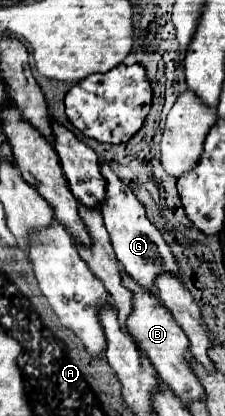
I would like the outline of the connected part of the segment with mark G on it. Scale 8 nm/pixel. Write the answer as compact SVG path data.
M101 160L99 164L101 164L101 172L105 176L105 182L107 182L107 194L105 194L105 202L101 206L101 214L105 218L105 228L109 232L115 256L135 282L139 282L145 290L151 290L155 294L155 278L159 276L159 272L169 270L179 278L177 262L175 262L169 246L161 238L161 232L147 220L145 208L137 200L137 196L131 192L131 188L115 176L115 172L109 168L107 162Z

